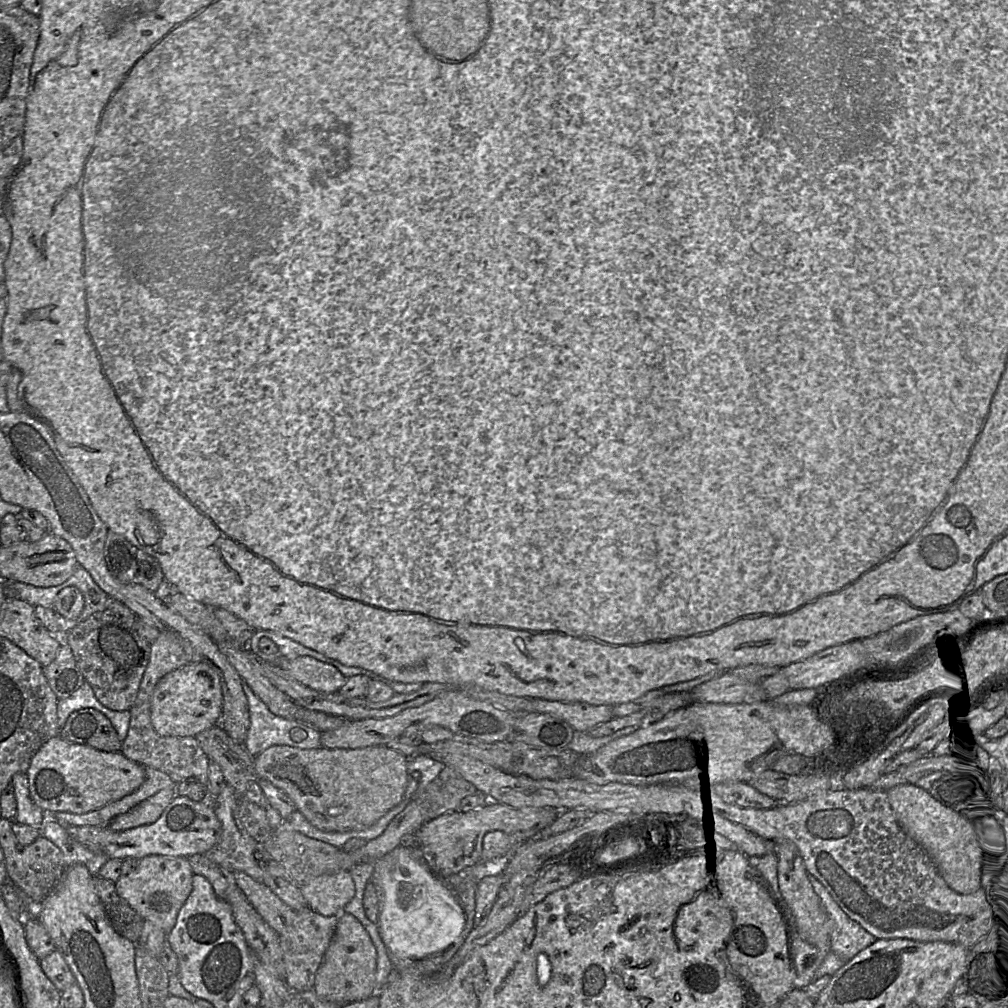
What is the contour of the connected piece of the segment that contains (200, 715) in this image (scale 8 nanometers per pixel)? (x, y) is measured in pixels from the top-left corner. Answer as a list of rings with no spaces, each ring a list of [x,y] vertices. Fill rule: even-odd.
[[[190,663],[166,674],[156,685],[150,705],[151,721],[161,736],[196,736],[219,723],[223,696],[217,672],[207,663]]]

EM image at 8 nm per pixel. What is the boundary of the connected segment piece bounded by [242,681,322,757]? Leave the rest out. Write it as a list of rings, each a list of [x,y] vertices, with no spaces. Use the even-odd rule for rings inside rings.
[[[244,681],[242,688],[248,701],[250,718],[245,748],[252,757],[274,745],[299,749],[322,747],[321,732],[298,721],[276,716]]]

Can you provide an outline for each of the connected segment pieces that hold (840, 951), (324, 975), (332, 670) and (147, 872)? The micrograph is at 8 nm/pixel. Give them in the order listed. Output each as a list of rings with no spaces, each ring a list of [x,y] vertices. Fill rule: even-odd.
[[[808,873],[808,879],[832,923],[831,950],[847,963],[877,939],[845,914],[815,876]]]
[[[339,914],[334,936],[317,970],[313,990],[330,1002],[349,1004],[364,1000],[377,992],[377,951],[367,930],[352,914]]]
[[[310,656],[289,660],[286,671],[301,684],[323,693],[337,693],[347,682],[334,666]]]
[[[149,855],[122,861],[121,874],[115,882],[117,894],[144,920],[152,922],[166,935],[175,926],[178,913],[189,897],[194,873],[187,857]]]

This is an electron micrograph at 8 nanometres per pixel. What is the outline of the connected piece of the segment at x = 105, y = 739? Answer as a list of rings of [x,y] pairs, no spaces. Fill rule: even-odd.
[[[94,708],[72,712],[60,729],[59,736],[65,741],[105,752],[120,752],[122,747],[112,723]]]

